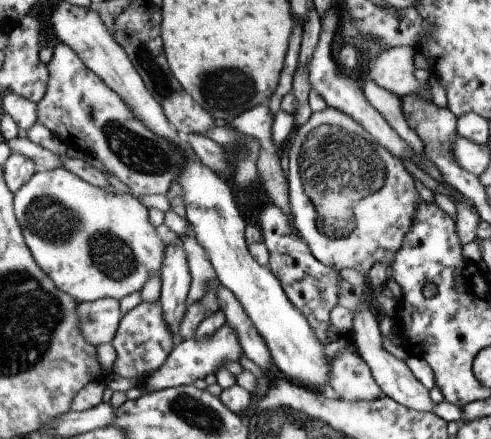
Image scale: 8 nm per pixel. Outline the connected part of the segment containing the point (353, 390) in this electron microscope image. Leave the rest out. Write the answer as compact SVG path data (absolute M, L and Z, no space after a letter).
M339 352L329 364L327 386L347 402L373 402L382 396L369 367L356 352Z

